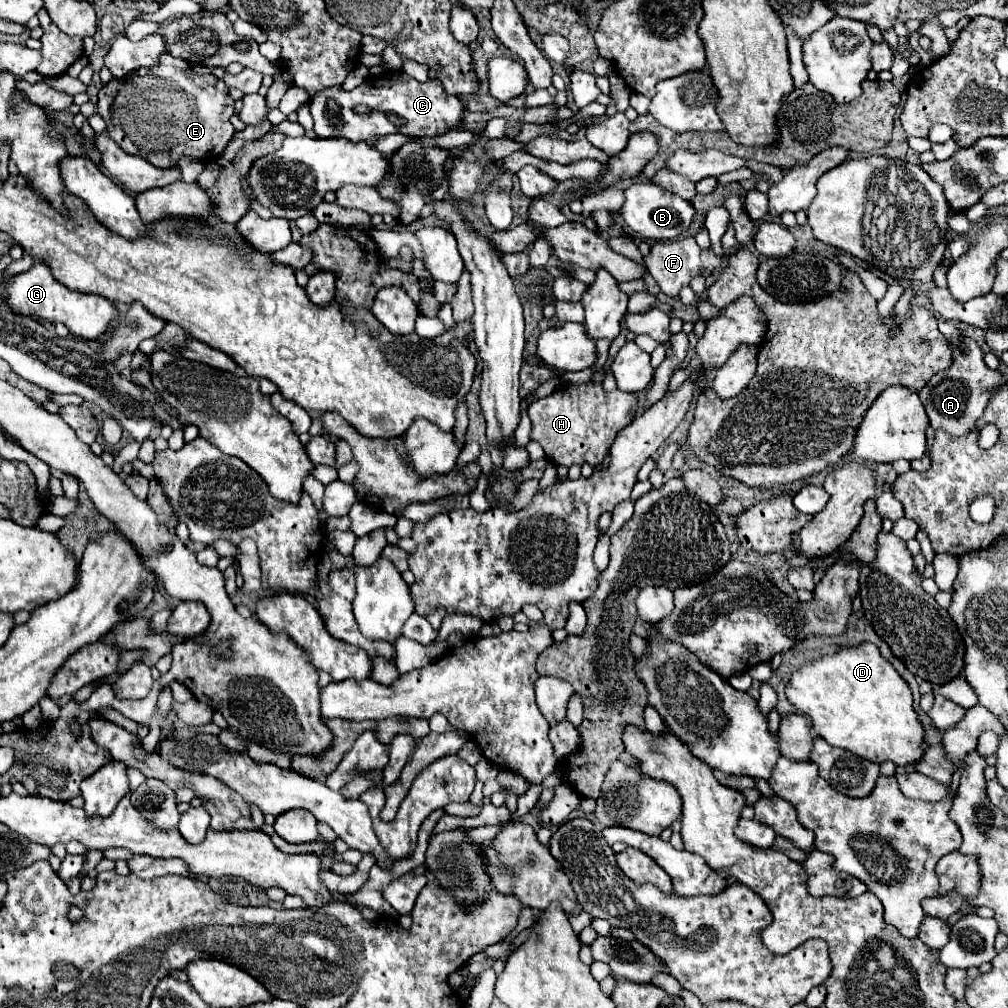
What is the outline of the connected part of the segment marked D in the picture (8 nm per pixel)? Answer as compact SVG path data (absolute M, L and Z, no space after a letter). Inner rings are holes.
M864 643L858 649L840 649L834 655L826 655L810 665L804 665L792 675L786 687L786 697L796 709L812 719L814 731L834 747L844 747L874 763L892 761L902 767L914 765L914 761L922 759L924 727L912 707L912 691L872 643Z

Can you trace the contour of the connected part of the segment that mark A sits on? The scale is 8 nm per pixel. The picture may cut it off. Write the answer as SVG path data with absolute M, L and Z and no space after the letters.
M964 339L964 349L954 349L954 363L948 371L936 373L920 391L920 399L922 405L928 413L930 419L930 427L936 429L944 429L946 433L950 433L952 437L962 437L966 433L970 433L970 429L974 429L976 421L982 417L990 397L994 395L994 391L1002 385L1006 385L1006 377L1000 371L992 371L986 367L984 363L984 353L978 347L976 341L972 339Z

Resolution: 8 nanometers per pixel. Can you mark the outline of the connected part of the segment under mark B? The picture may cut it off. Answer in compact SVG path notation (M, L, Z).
M634 183L626 189L626 201L622 205L622 217L626 221L626 225L642 235L644 239L652 239L652 241L668 241L668 239L676 239L682 233L686 233L686 229L692 223L694 217L694 207L690 201L672 195L670 191L666 191L664 187L658 187L654 183Z

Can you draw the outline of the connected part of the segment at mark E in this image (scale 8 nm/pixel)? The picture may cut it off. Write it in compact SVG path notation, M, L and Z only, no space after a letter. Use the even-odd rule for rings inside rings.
M152 67L152 69L140 69L134 71L130 77L112 79L106 83L98 93L98 115L108 125L108 135L120 145L120 149L126 149L126 153L142 155L146 161L154 163L156 167L172 167L182 157L194 157L200 161L208 161L218 157L228 141L234 135L234 127L228 121L234 115L234 99L228 97L226 85L222 79L216 79L214 75L188 75L182 69L176 67Z

